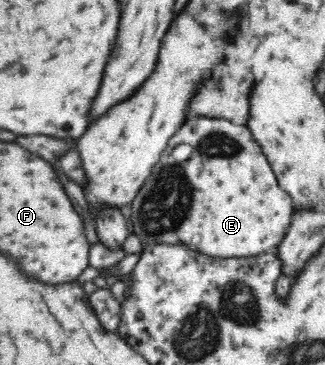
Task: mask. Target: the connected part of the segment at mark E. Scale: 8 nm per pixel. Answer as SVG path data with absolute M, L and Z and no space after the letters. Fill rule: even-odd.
M196 116L170 137L162 151L160 162L156 163L130 208L130 222L133 234L148 244L183 244L190 250L198 250L214 258L248 258L276 248L286 236L292 222L290 196L280 188L266 156L252 138L246 126L236 126L226 120ZM178 144L190 144L192 156L186 162L176 162L172 150Z

